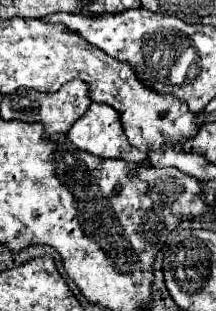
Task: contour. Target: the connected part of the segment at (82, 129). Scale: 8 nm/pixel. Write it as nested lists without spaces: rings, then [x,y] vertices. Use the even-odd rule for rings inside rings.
[[[94,103],[84,117],[72,125],[68,139],[78,149],[102,159],[124,159],[128,163],[140,163],[146,159],[142,151],[126,141],[120,115],[104,103]]]

